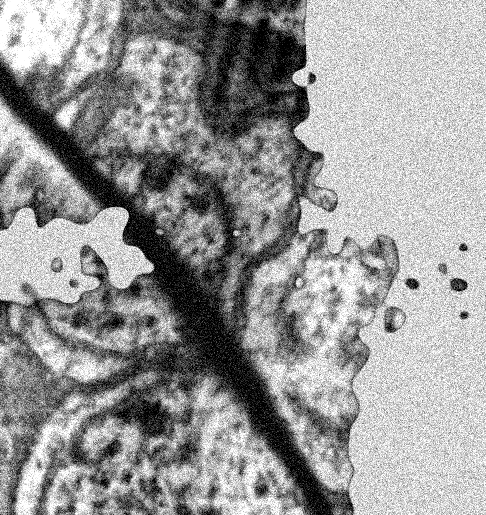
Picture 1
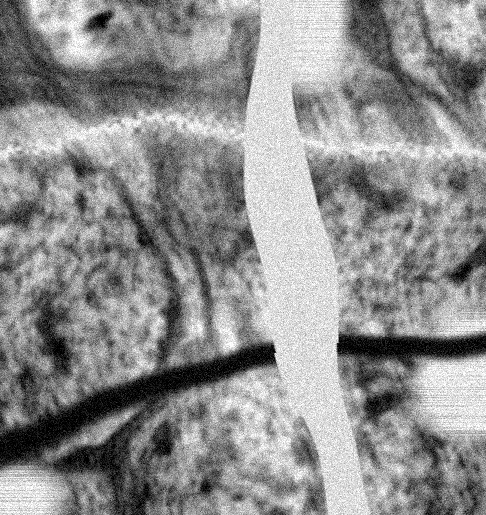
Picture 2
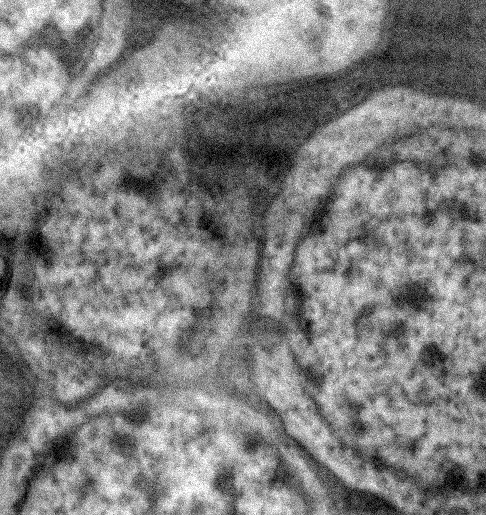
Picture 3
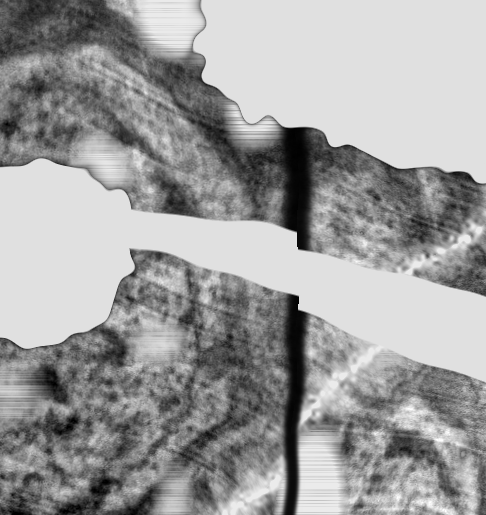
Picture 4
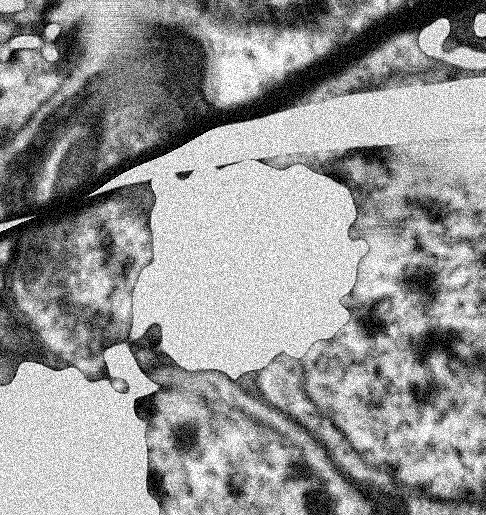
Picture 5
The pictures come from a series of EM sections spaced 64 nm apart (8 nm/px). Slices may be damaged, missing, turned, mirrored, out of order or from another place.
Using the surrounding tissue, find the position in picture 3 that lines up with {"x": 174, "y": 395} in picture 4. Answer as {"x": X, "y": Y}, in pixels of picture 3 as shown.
{"x": 308, "y": 371}

